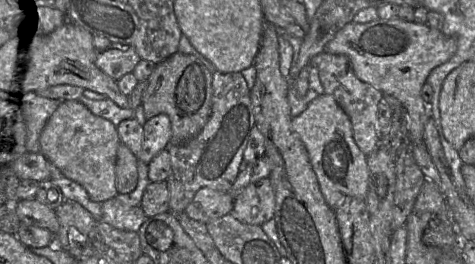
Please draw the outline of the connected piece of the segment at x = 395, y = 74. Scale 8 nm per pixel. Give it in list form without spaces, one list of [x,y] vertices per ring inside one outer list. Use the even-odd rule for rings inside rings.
[[[396,17],[378,18],[368,23],[352,21],[325,45],[324,52],[345,55],[358,79],[396,97],[409,115],[409,140],[423,143],[425,124],[432,118],[432,107],[421,97],[422,86],[429,73],[455,55],[457,48],[457,41],[441,30]]]

